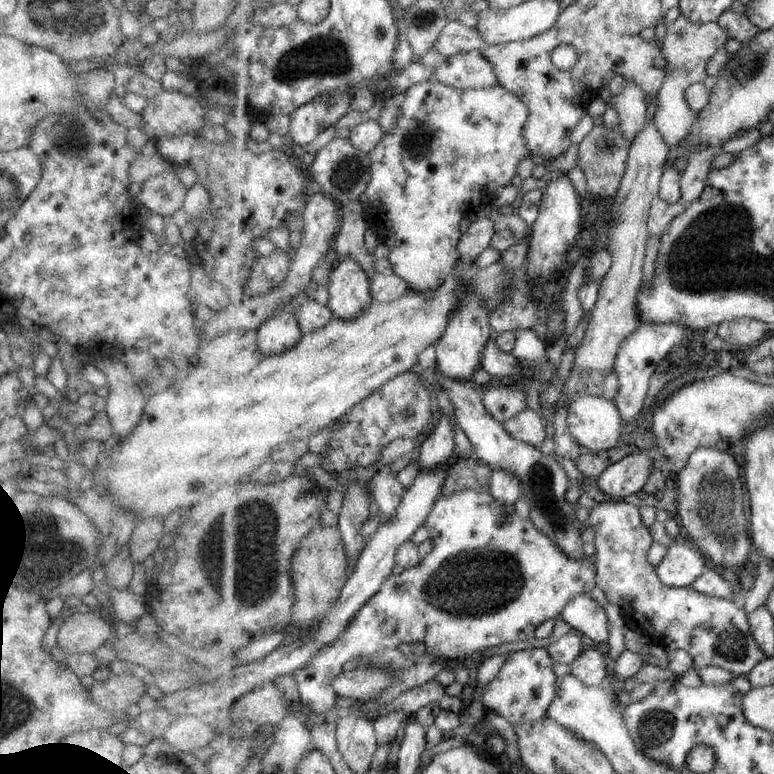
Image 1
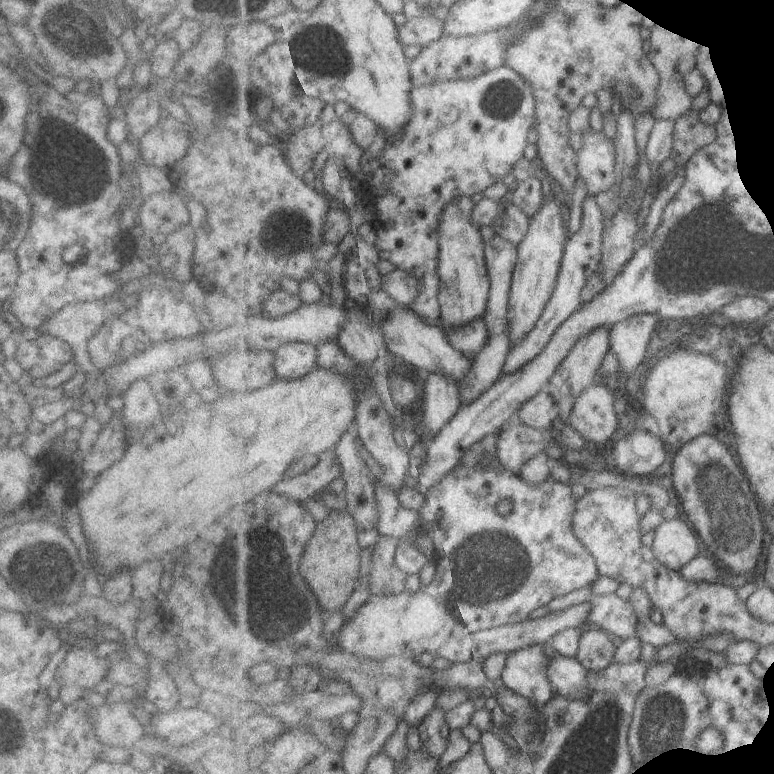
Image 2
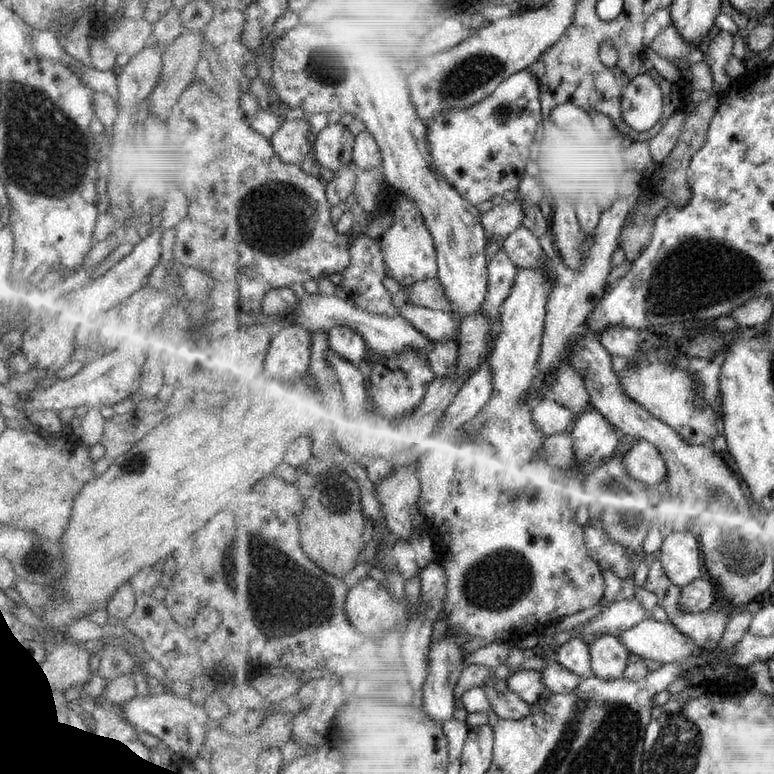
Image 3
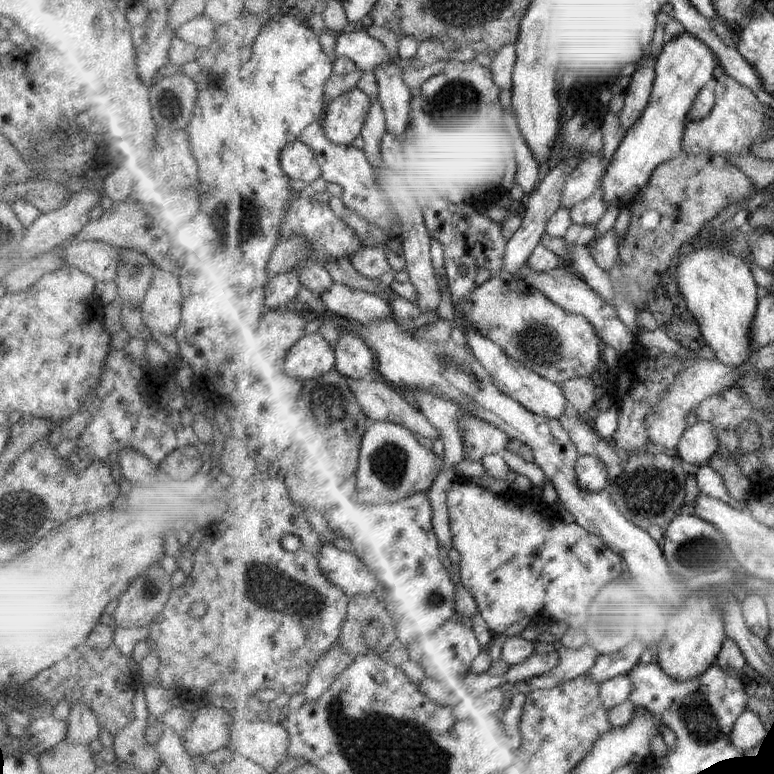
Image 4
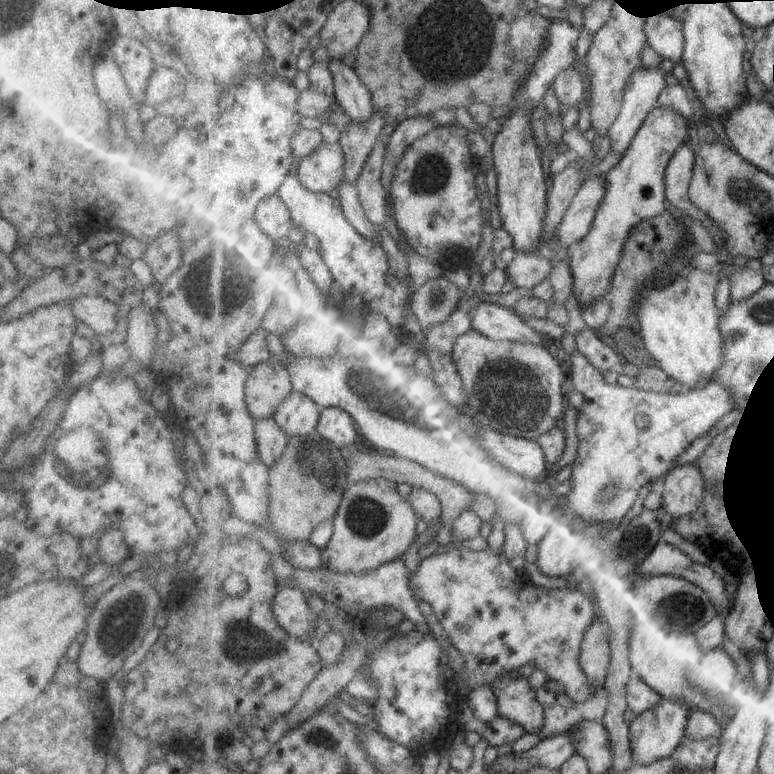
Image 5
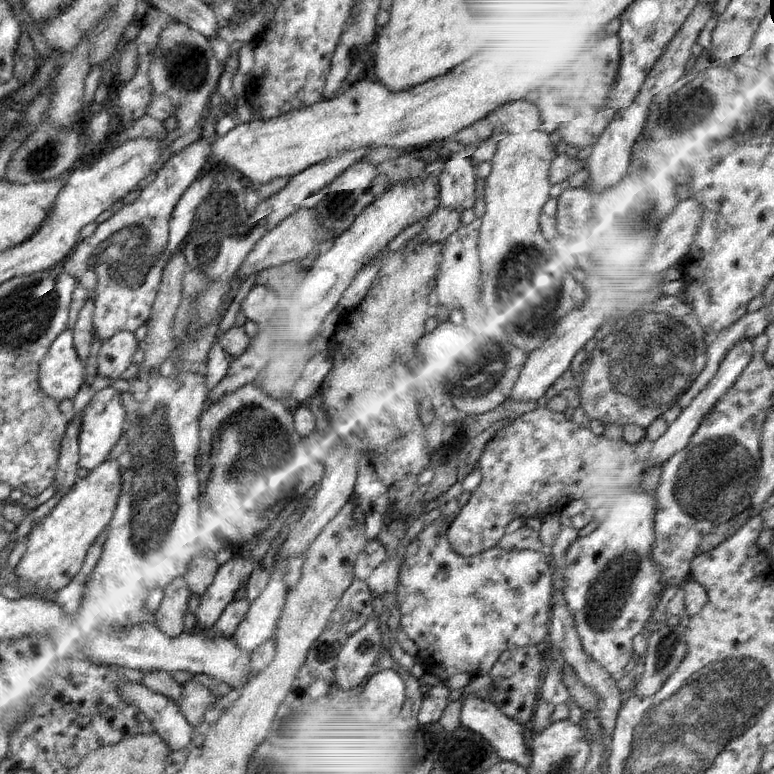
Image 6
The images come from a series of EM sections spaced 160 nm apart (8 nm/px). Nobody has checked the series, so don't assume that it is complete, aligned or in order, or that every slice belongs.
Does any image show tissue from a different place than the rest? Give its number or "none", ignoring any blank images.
6

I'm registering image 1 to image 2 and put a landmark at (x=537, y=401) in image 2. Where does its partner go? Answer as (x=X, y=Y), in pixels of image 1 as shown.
(x=538, y=415)

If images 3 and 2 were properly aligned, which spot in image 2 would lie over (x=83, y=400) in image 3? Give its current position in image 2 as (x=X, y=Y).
(x=83, y=411)

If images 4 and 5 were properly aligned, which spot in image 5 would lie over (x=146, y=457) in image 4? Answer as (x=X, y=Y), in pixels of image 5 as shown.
(x=119, y=504)

